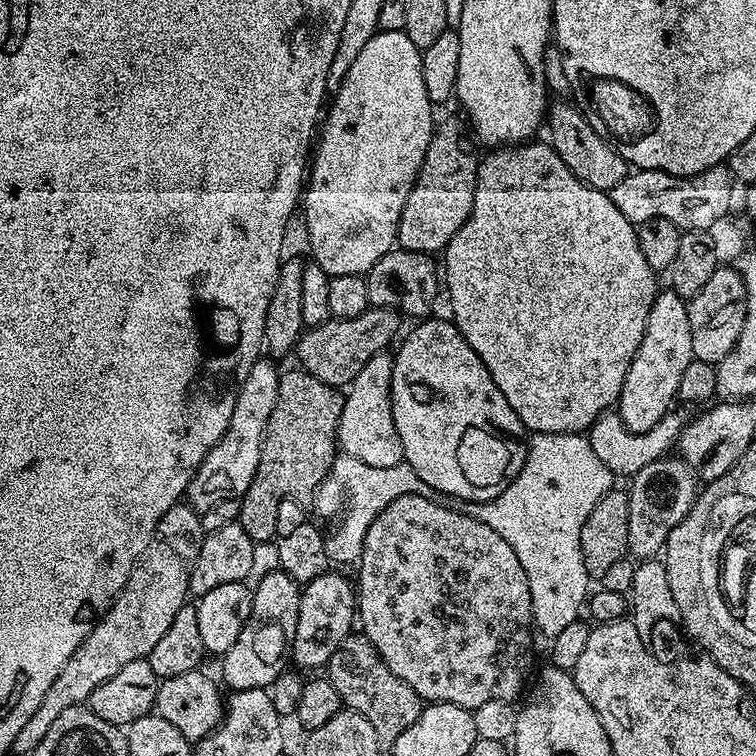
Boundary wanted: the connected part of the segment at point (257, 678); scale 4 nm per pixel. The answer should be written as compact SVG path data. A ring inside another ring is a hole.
M271 572L262 580L255 581L252 593L250 618L238 634L238 642L222 654L224 660L224 680L232 692L271 689L275 680L286 671L290 664L294 646L294 630L298 630L298 606L300 605L301 585L282 572Z

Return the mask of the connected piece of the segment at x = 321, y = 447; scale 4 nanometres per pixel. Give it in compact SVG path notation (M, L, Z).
M295 371L280 372L278 402L274 402L270 422L266 422L258 470L240 500L238 522L253 542L272 540L277 535L276 519L280 516L280 503L283 500L300 500L303 496L311 497L326 478L332 460L338 454L336 431L344 405L341 389L318 382L318 378L306 371Z

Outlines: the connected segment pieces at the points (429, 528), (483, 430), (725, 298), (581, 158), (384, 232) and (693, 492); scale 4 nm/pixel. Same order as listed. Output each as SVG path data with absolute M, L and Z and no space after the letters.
M406 494L402 498L394 498L394 502L390 502L390 506L386 506L386 510L382 510L382 514L378 514L378 518L374 518L374 522L370 526L370 530L366 530L366 538L364 545L360 548L360 559L358 561L358 569L360 568L360 584L358 580L358 624L362 629L362 634L369 640L378 650L378 654L382 658L382 662L386 662L386 666L390 666L390 670L394 670L394 674L398 674L398 678L402 678L402 682L406 682L406 686L410 686L417 692L426 702L435 702L437 704L453 704L459 708L475 710L478 706L482 706L482 702L494 702L495 700L511 700L517 699L516 695L524 688L524 679L528 676L528 667L532 664L532 632L534 636L534 625L532 623L532 603L530 602L530 586L526 582L526 570L522 570L522 562L518 562L518 554L514 554L514 550L510 550L506 538L501 538L499 534L494 534L494 530L490 530L490 526L486 526L482 522L478 522L473 516L468 516L464 512L458 510L446 510L446 506L438 506L438 502L430 502L430 498L422 498L416 494Z
M421 319L417 323L420 325L408 337L405 335L399 341L399 344L401 343L400 349L395 349L394 352L392 361L392 417L394 418L394 426L398 430L398 438L402 442L403 463L409 464L414 470L414 474L418 474L418 478L422 478L422 482L426 486L430 486L442 494L450 494L455 500L465 502L493 500L498 498L498 494L502 494L502 490L506 490L506 486L510 486L510 482L514 482L518 470L522 470L524 459L528 453L526 429L524 423L518 418L518 414L514 414L514 406L510 406L510 402L506 402L506 394L502 394L502 390L498 390L498 386L494 382L490 370L486 370L482 358L478 358L478 354L474 354L470 342L466 342L466 338L462 338L462 334L451 319L436 319Z
M716 267L714 274L710 274L710 282L706 282L706 286L702 286L702 290L687 301L692 355L695 359L715 366L726 358L726 354L730 354L730 350L734 350L742 334L747 301L744 279L735 267Z
M553 99L549 103L546 113L547 139L552 145L552 149L566 162L566 166L584 184L589 184L592 188L597 188L599 192L611 193L622 178L626 178L630 171L630 165L624 161L622 154L618 154L608 145L605 140L590 126L590 122L584 117L583 111L576 108L574 103L567 99Z
M403 30L377 31L354 58L340 88L331 97L310 156L310 171L302 192L304 224L308 227L311 259L329 278L350 274L364 276L397 243L396 231L402 218L402 206L416 181L418 170L426 158L434 131L434 106L422 82L421 49L410 42Z
M661 458L650 462L650 466L642 466L642 470L630 477L629 484L632 484L626 488L630 506L629 553L640 562L659 557L670 530L674 530L674 526L678 526L678 522L682 522L682 518L686 518L688 511L696 505L698 477L683 460Z

